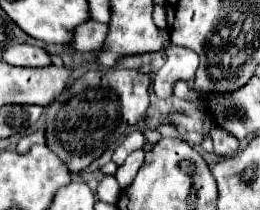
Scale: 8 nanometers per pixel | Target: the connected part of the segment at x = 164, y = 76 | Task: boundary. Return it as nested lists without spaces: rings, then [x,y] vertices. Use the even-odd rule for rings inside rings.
[[[169,43],[164,48],[164,52],[167,61],[160,71],[156,71],[156,77],[154,77],[154,93],[162,99],[172,95],[172,87],[176,81],[180,79],[192,81],[192,75],[198,67],[198,55],[194,51]]]

